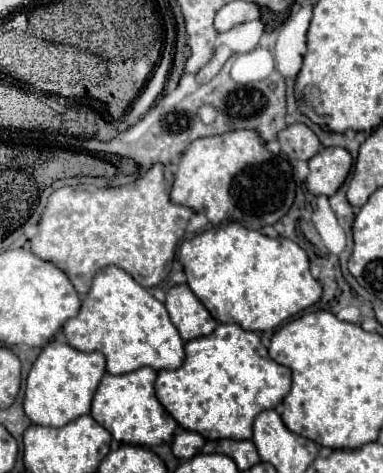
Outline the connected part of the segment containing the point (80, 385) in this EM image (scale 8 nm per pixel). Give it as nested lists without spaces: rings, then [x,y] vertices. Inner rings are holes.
[[[50,341],[34,361],[26,379],[26,395],[24,395],[26,415],[30,417],[32,423],[62,427],[72,419],[90,413],[92,397],[104,373],[106,361],[102,353],[98,351],[82,353],[70,347],[68,343]]]

